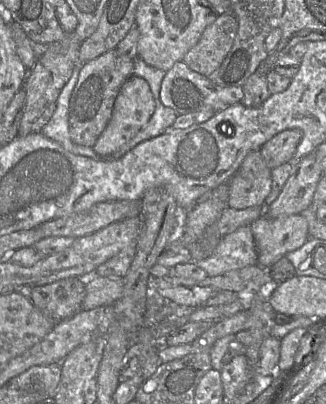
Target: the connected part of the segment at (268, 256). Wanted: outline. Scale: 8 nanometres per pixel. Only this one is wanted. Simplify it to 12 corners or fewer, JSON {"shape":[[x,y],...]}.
{"shape":[[301,213],[250,227],[266,269],[310,238]]}

